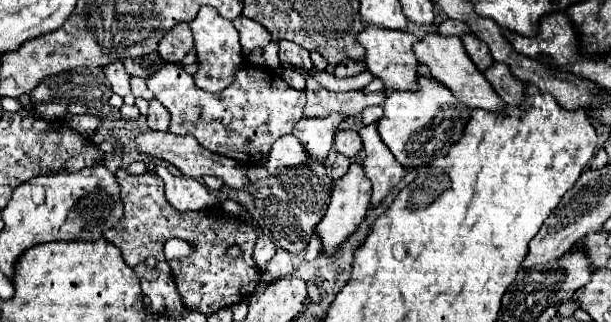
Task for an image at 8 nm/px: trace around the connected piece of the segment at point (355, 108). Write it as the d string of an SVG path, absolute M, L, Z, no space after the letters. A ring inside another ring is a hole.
M307 89L307 107L305 117L325 117L329 113L343 113L347 117L359 115L369 105L381 105L385 101L385 93L381 95L365 95L363 91L347 91L335 93L329 89Z

